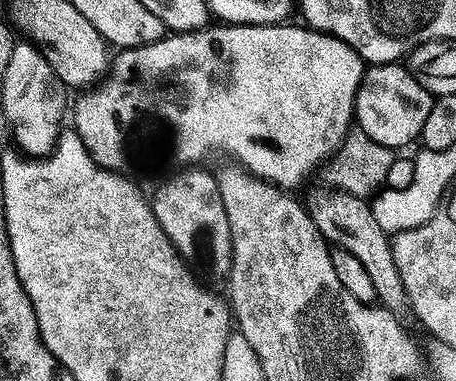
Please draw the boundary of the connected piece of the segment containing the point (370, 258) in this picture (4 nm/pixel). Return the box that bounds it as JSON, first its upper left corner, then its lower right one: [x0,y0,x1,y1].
[306,185,409,313]

